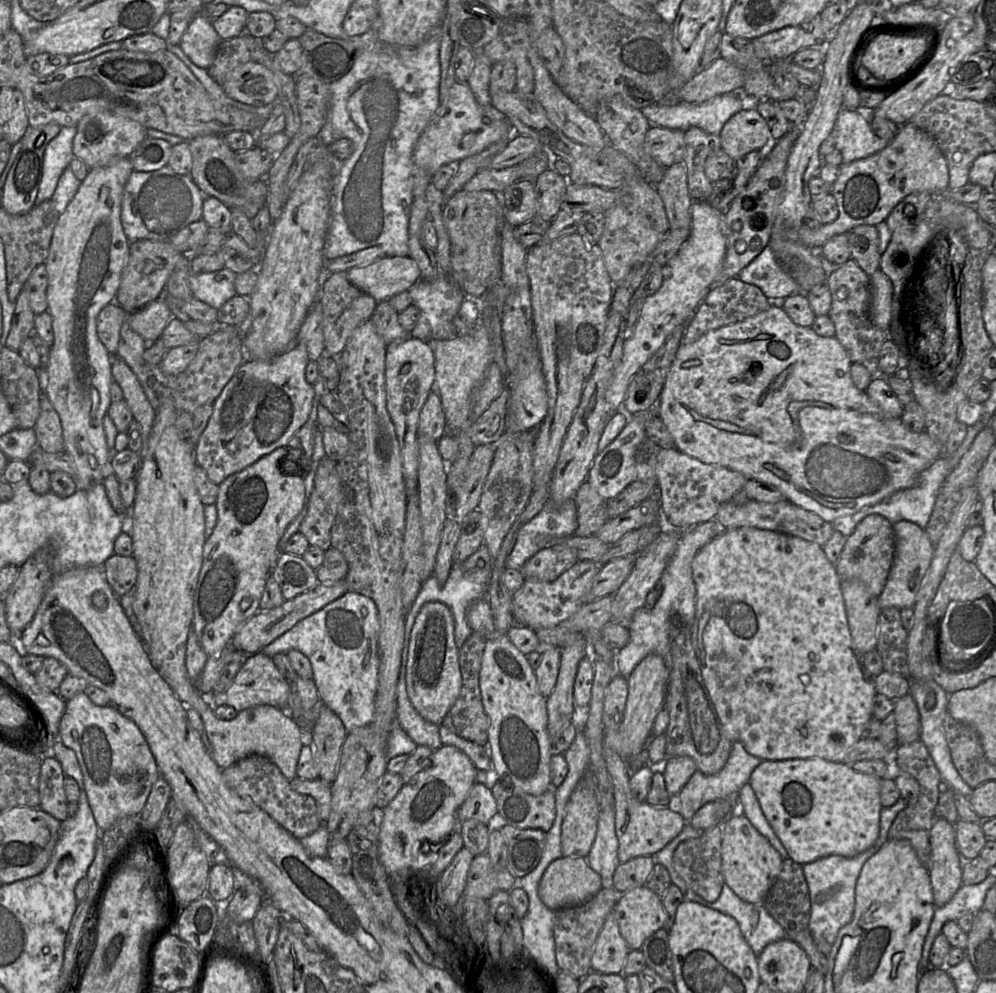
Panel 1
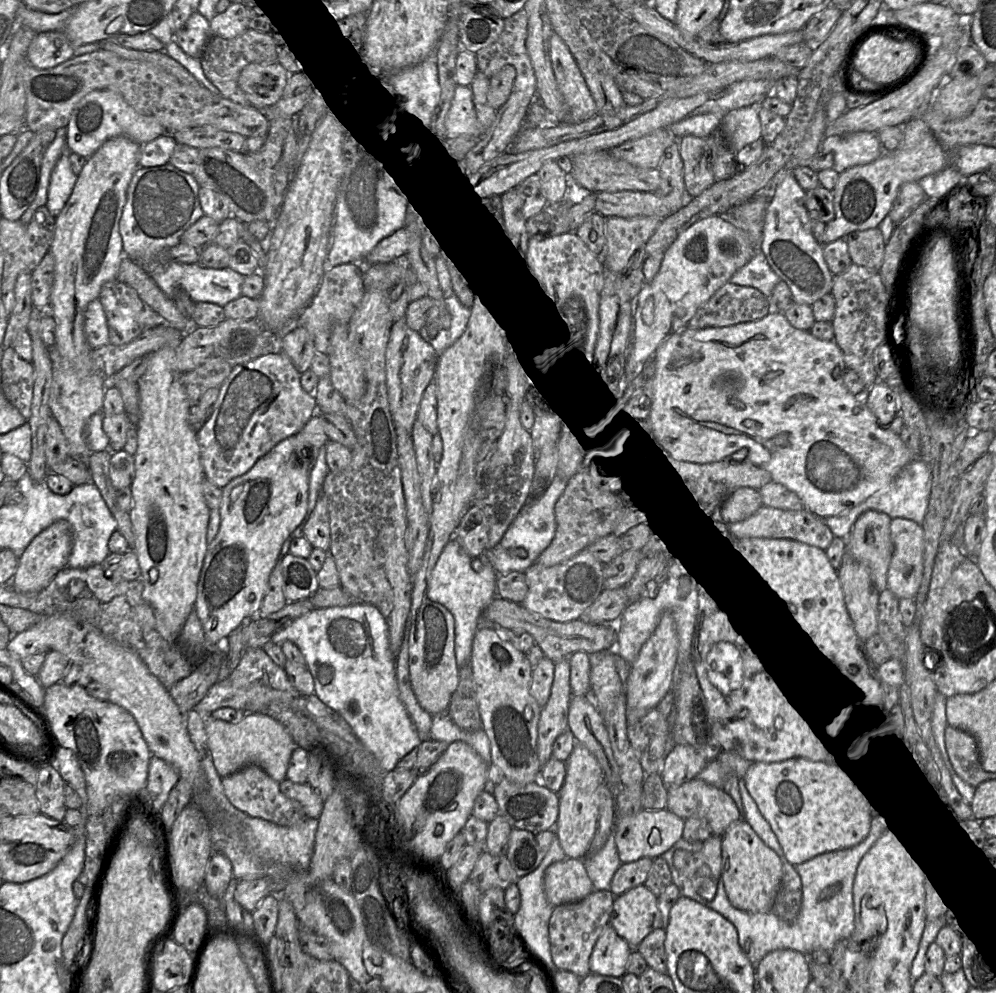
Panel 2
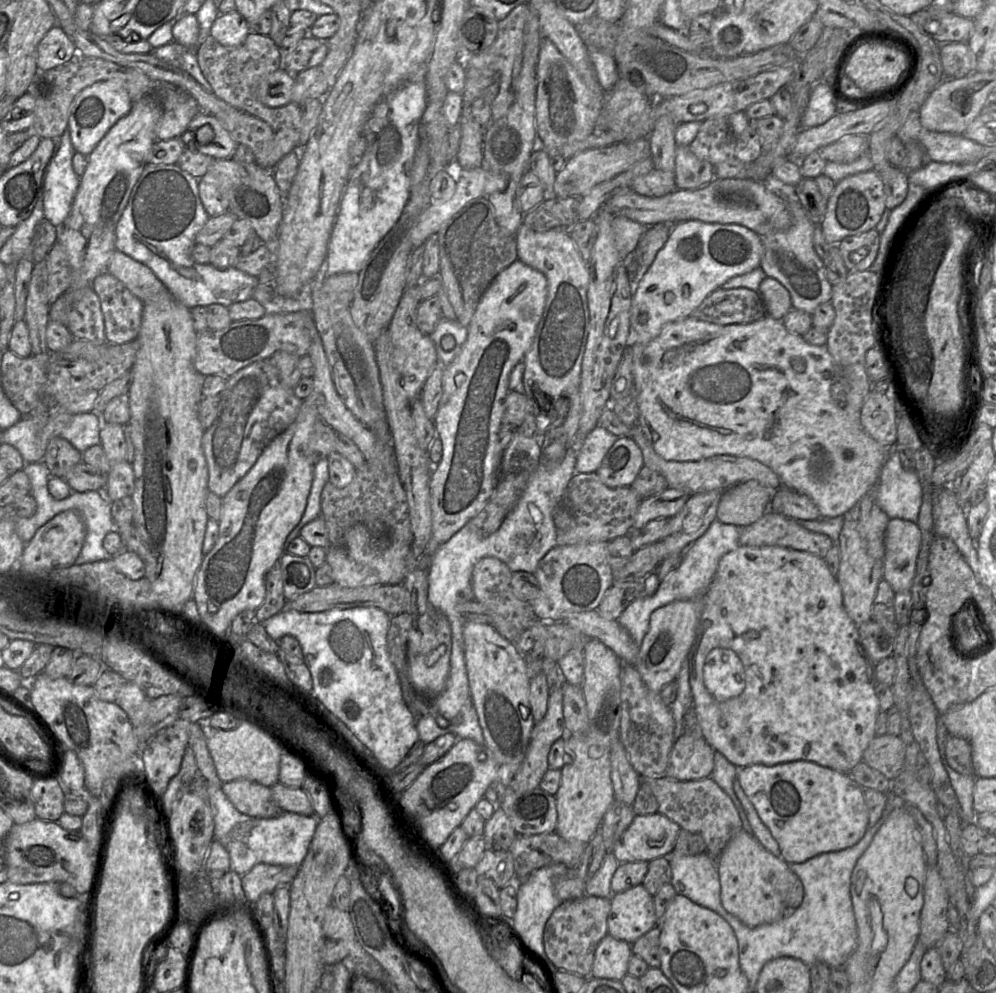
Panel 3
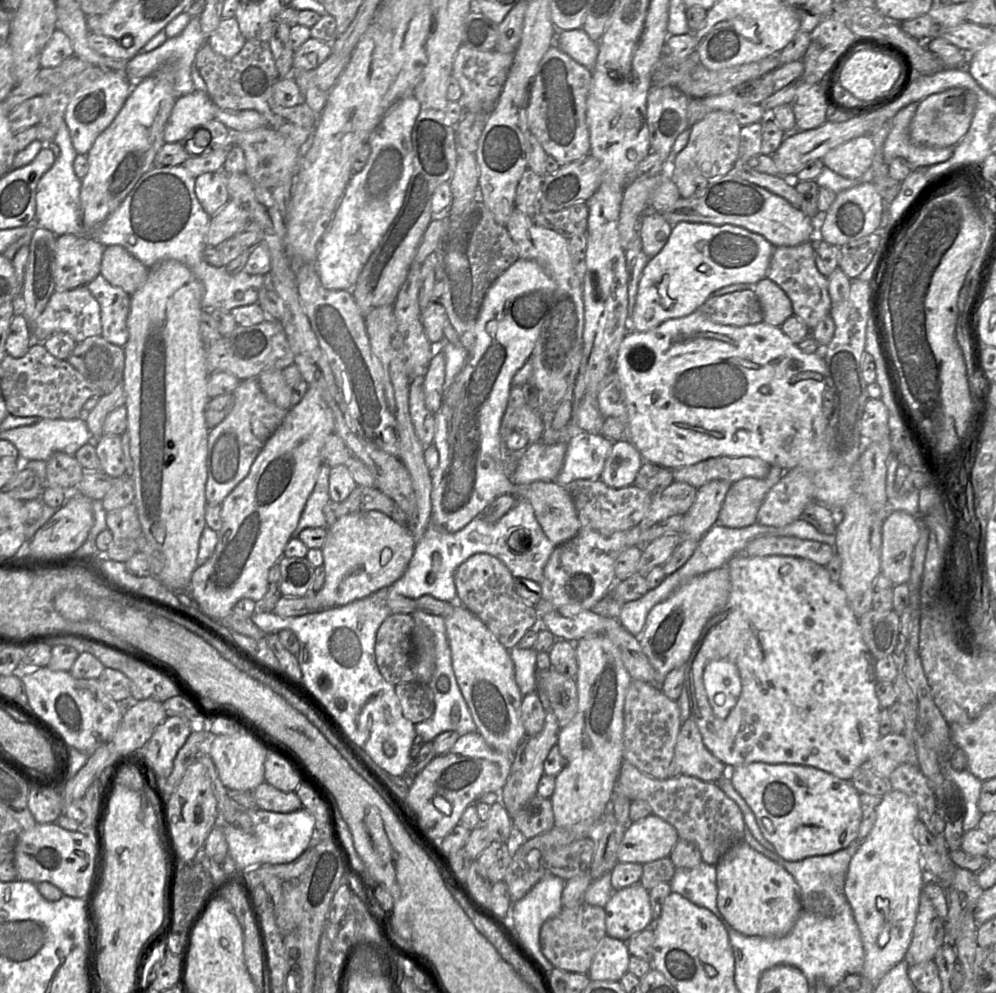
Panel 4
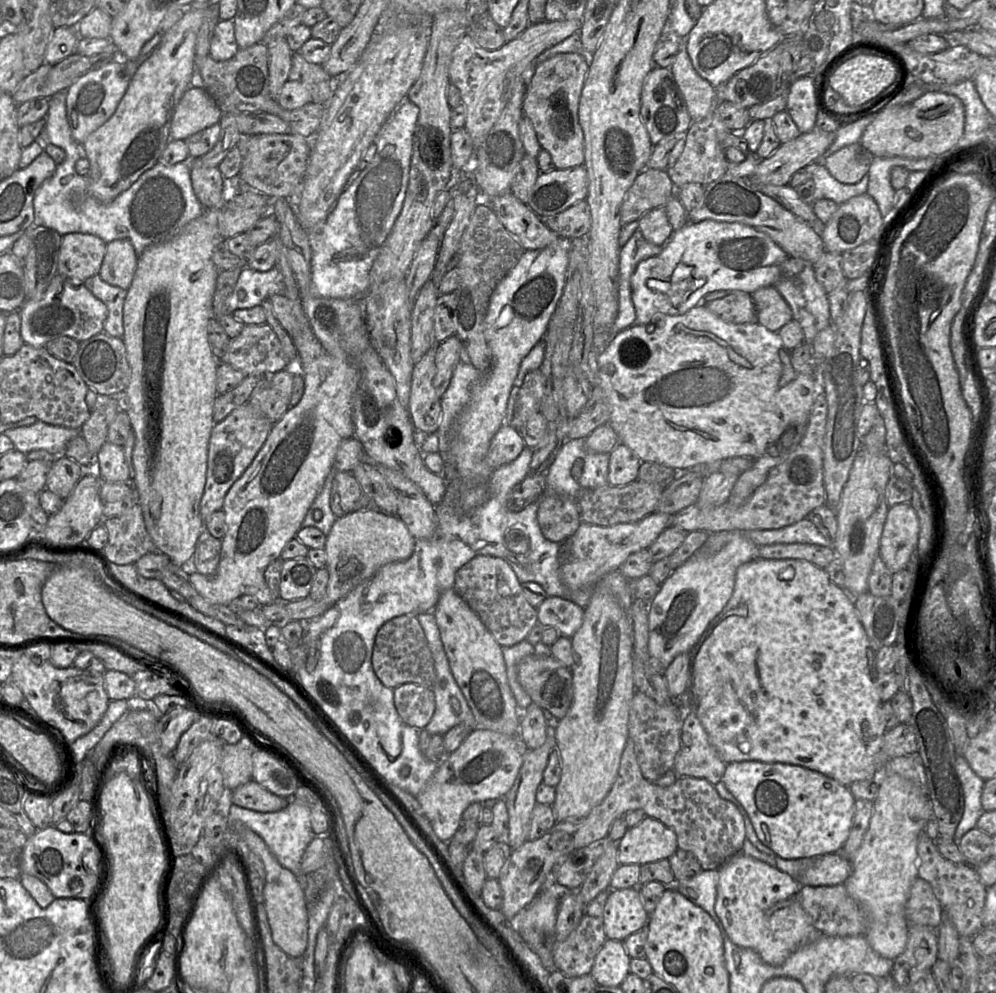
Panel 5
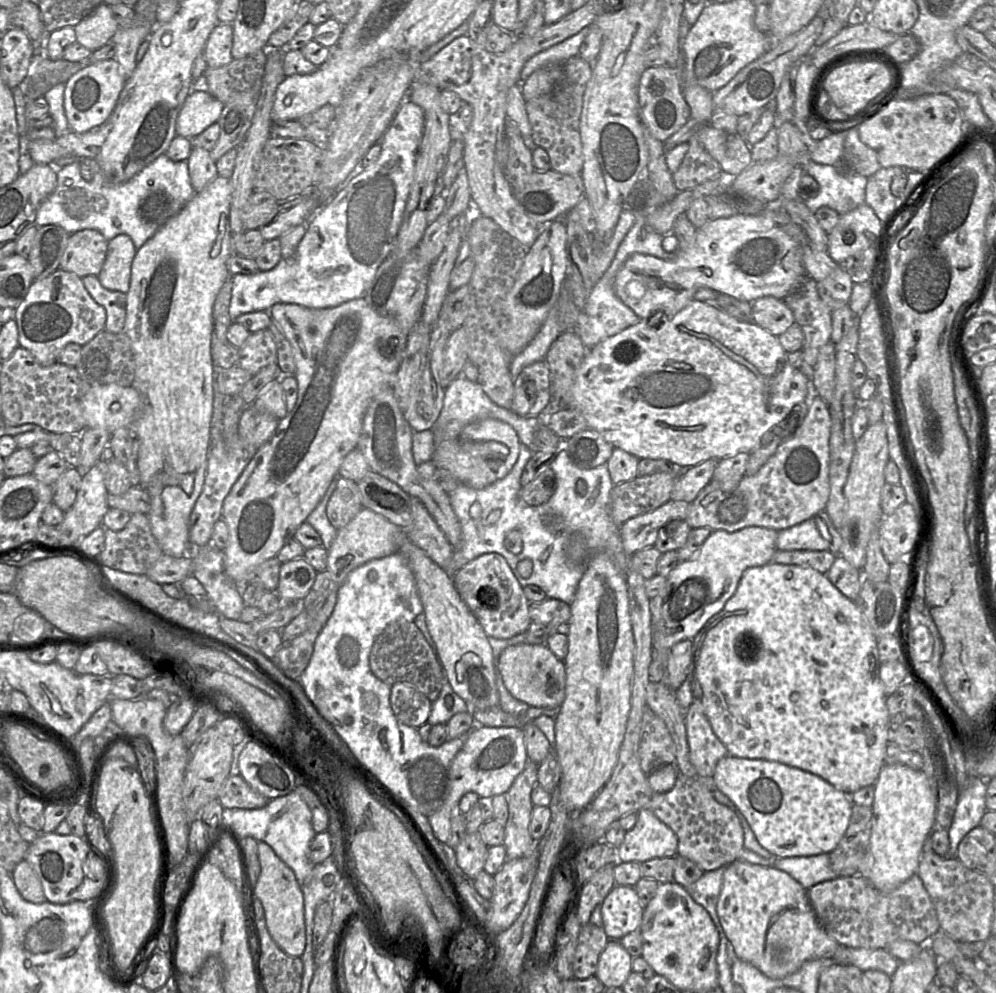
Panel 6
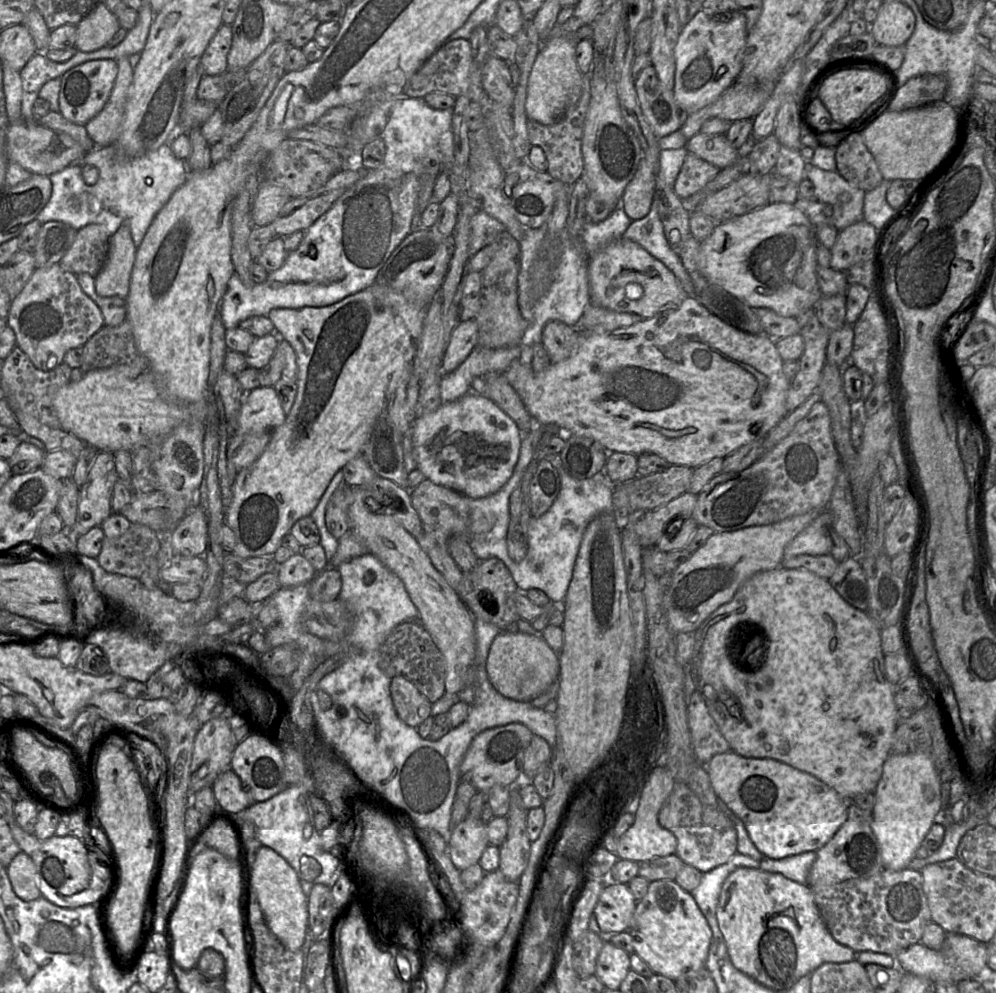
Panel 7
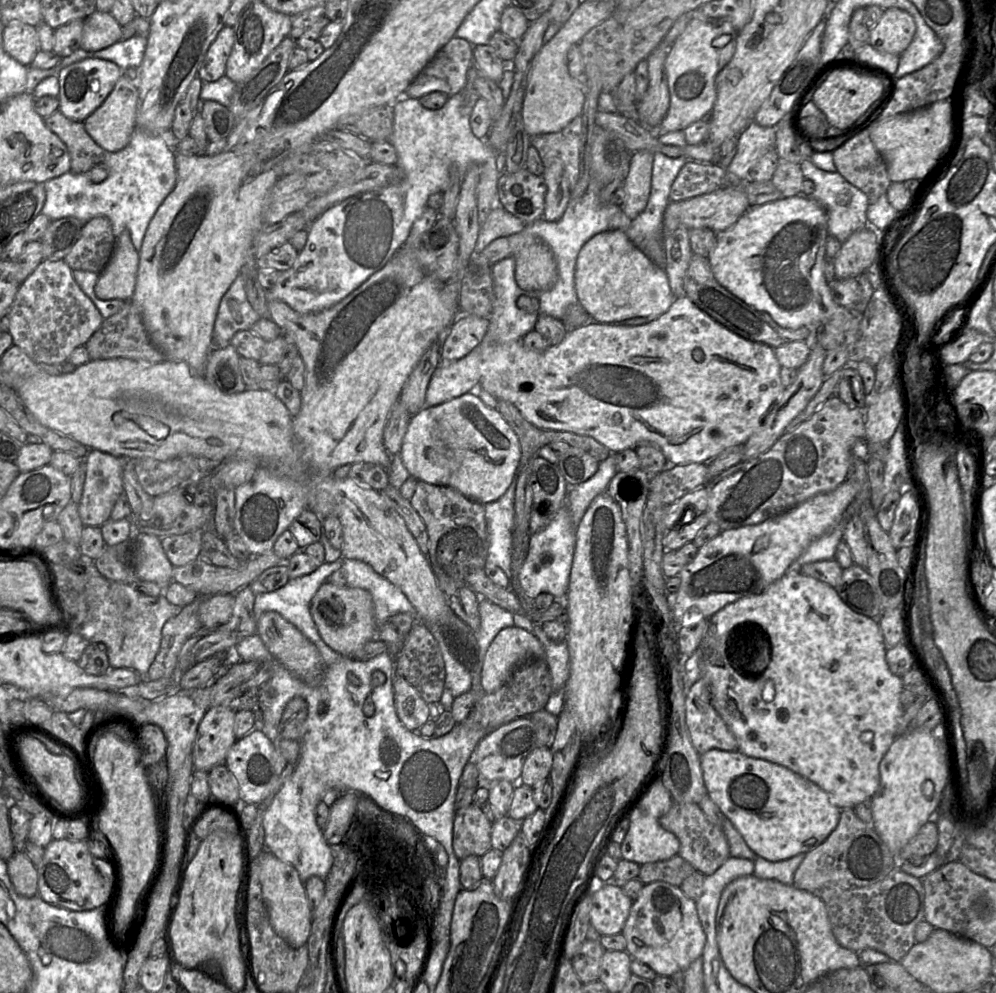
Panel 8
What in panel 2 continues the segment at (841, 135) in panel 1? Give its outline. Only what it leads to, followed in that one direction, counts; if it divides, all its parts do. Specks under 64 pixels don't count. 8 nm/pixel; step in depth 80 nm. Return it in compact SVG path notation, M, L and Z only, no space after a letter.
M858 131L841 136L835 147L832 169L837 173L871 163L883 155L883 146L875 132Z

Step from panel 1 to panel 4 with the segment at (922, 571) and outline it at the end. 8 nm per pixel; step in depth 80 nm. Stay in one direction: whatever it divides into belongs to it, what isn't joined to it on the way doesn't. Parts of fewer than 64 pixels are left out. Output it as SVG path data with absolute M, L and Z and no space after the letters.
M890 511L882 525L881 573L894 585L907 583L919 538L917 518L905 511Z

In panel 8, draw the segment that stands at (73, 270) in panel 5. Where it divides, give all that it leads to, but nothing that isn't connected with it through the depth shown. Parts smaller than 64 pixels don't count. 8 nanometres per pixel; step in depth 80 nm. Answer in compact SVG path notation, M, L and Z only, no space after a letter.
M107 217L92 218L85 223L78 241L64 261L72 270L100 274L114 253L115 240L112 224Z

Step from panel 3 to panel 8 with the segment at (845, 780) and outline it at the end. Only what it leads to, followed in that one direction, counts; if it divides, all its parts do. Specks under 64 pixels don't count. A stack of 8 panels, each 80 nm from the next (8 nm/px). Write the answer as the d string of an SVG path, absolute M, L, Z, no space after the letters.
M711 749L700 755L700 766L707 795L731 821L748 847L765 860L778 862L807 854L819 846L839 822L841 809L829 802L827 793L786 767L748 757L737 750L718 749Z

